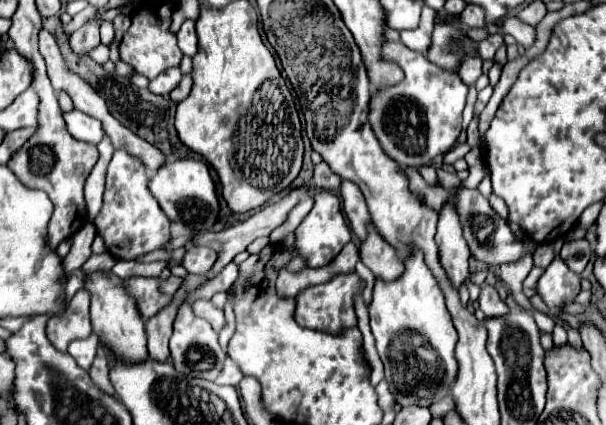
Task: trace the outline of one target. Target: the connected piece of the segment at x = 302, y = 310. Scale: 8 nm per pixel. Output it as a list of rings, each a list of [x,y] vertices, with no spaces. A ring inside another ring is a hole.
[[[355,272],[353,274],[337,274],[325,284],[315,284],[307,286],[295,296],[295,322],[299,326],[327,332],[327,334],[341,334],[347,328],[357,326],[357,314],[355,314],[355,296],[363,294],[365,290],[365,280],[359,278]]]

